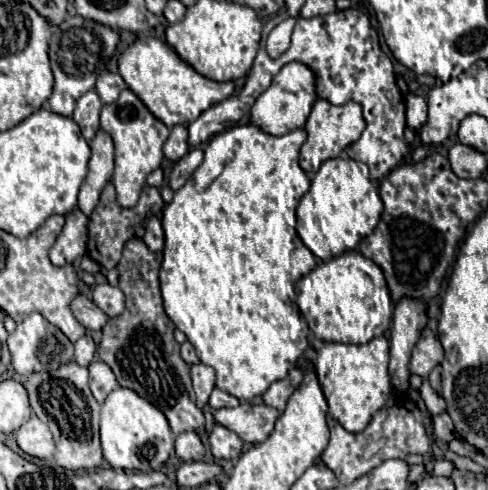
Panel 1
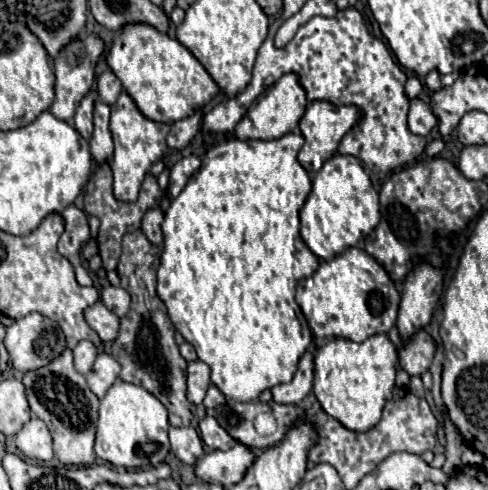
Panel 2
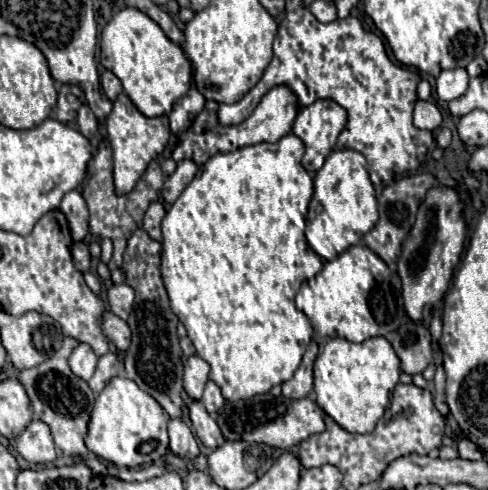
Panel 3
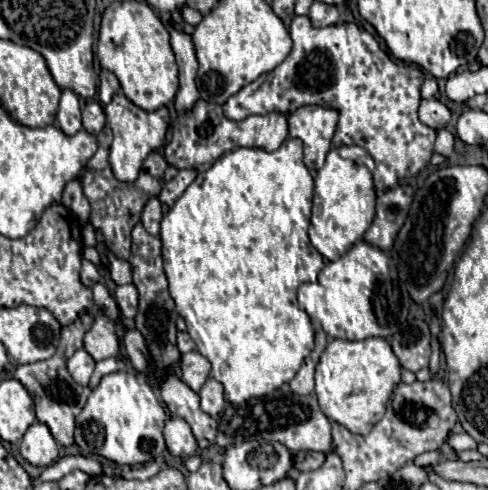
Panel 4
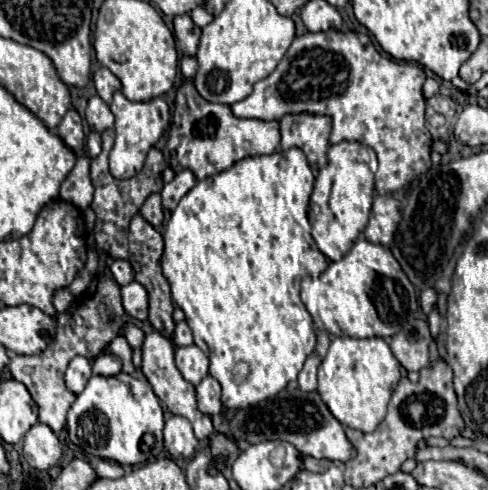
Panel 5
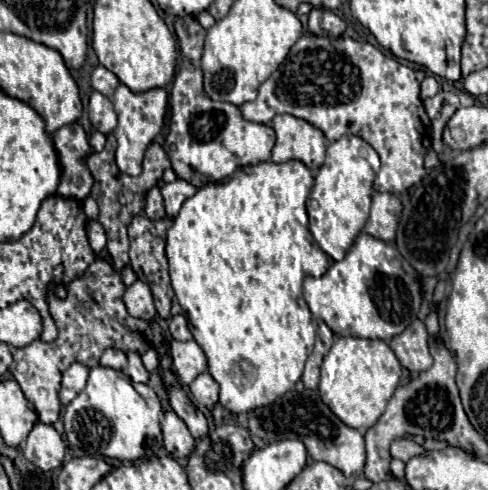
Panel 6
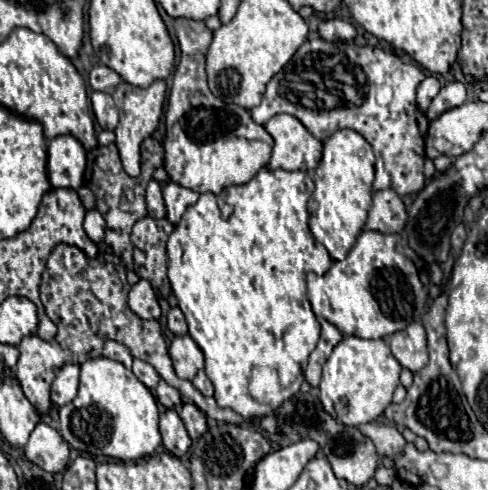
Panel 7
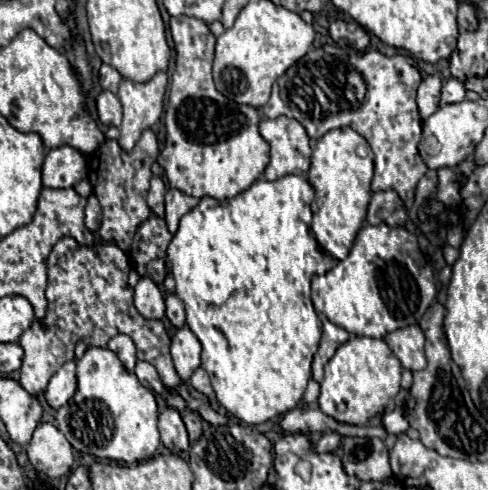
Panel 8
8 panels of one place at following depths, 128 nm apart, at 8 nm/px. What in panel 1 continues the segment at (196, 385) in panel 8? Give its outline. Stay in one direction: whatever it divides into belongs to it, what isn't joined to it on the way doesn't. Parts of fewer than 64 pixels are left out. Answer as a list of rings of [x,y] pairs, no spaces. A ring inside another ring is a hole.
[[[214,388],[214,392],[212,392],[208,404],[210,404],[214,410],[216,410],[216,408],[224,408],[224,406],[228,406],[228,408],[236,408],[236,406],[238,406],[238,400],[236,400],[234,396],[230,396],[228,392],[222,392],[222,390]]]

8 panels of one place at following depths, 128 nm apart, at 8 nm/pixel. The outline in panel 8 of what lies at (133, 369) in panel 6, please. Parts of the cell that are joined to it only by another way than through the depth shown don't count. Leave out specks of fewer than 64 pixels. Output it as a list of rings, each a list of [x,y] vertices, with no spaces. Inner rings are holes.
[[[138,360],[136,362],[136,376],[138,376],[140,384],[144,384],[146,388],[150,388],[156,394],[160,394],[164,390],[164,384],[162,384],[162,380],[160,380],[160,376],[152,364]]]

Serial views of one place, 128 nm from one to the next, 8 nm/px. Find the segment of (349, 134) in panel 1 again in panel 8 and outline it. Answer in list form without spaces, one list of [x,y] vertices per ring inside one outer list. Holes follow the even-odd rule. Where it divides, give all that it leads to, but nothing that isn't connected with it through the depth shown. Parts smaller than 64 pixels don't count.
[[[278,116],[260,122],[260,134],[270,144],[270,164],[264,172],[266,180],[286,174],[306,174],[310,168],[312,146],[304,126],[298,120]]]

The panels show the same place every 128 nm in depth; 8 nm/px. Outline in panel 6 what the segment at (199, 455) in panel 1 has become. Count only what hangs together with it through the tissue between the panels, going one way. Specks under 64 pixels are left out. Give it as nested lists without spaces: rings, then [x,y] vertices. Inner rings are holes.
[[[166,412],[162,416],[162,432],[164,432],[164,448],[172,458],[186,458],[194,450],[194,438],[184,424],[176,416],[176,412]]]

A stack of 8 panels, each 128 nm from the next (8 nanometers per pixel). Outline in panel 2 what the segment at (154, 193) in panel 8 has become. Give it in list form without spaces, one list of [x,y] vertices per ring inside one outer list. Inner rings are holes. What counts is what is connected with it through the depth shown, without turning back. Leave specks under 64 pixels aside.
[[[160,208],[148,210],[148,212],[144,214],[144,220],[142,220],[142,232],[144,232],[144,236],[146,236],[152,244],[156,244],[156,246],[162,244],[162,230],[160,230],[162,220],[164,220],[164,214],[162,214]]]

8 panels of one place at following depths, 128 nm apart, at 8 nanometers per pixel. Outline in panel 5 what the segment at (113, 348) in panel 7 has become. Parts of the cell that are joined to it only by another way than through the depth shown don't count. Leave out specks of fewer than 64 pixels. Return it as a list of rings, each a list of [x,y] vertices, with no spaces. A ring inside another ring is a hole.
[[[102,354],[92,362],[92,372],[98,376],[116,376],[122,370],[122,362],[114,354]]]

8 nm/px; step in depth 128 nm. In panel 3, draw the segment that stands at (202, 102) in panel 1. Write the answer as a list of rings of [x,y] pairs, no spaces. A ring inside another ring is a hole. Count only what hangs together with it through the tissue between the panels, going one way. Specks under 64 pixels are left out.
[[[124,8],[112,16],[108,26],[102,30],[100,46],[102,66],[120,78],[126,96],[148,118],[168,116],[174,102],[192,86],[194,70],[184,50],[174,44],[152,18],[136,8]]]

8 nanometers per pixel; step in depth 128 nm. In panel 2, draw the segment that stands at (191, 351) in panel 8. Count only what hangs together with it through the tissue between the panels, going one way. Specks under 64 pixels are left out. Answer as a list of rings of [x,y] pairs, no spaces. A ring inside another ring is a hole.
[[[196,360],[188,364],[188,400],[192,404],[202,404],[206,390],[210,386],[210,366]]]

